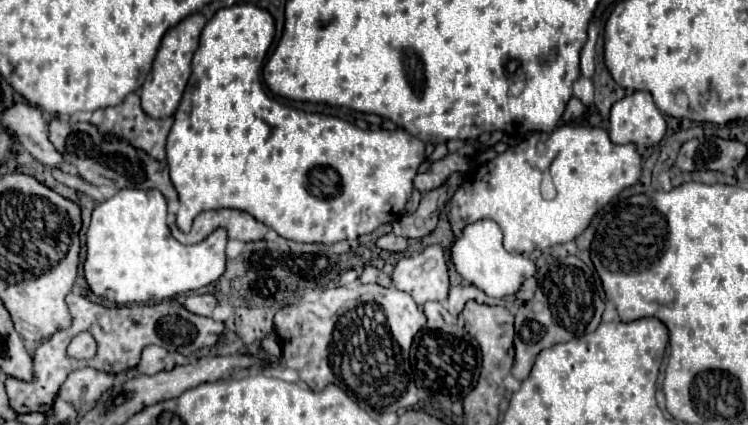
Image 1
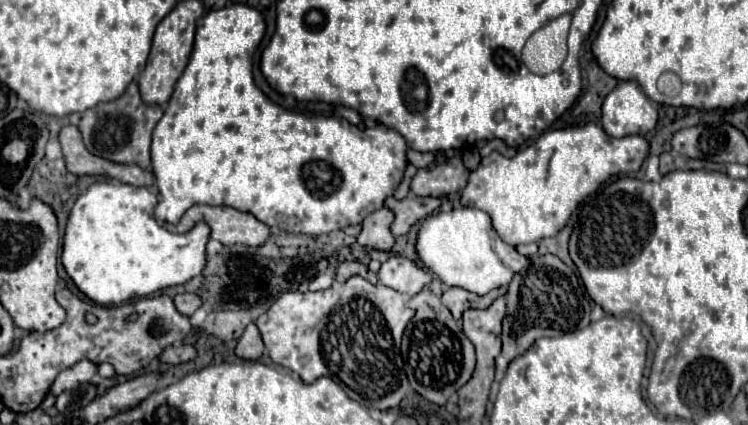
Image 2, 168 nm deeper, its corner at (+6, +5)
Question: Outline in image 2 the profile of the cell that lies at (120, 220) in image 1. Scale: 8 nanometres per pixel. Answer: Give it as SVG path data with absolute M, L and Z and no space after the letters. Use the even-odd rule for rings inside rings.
M117 181L93 183L85 193L75 199L65 227L61 263L77 289L91 301L99 305L121 305L161 291L165 287L187 283L189 279L201 275L205 267L205 245L209 241L207 223L199 221L187 233L169 233L153 219L155 205L157 197L147 187L135 187Z

